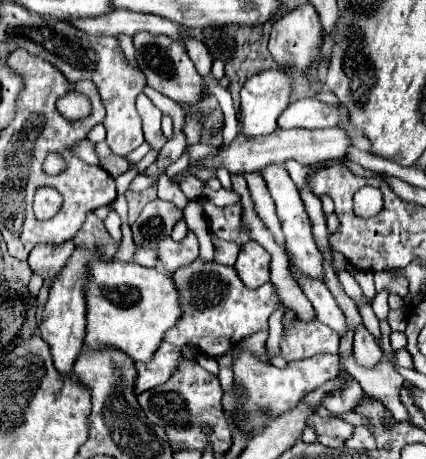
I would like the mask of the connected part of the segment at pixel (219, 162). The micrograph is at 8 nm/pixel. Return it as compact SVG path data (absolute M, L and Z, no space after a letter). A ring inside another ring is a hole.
M276 128L276 132L272 132L268 136L260 136L256 140L244 140L244 136L236 136L236 140L228 148L220 150L218 156L200 160L200 166L208 168L208 170L218 170L220 166L224 166L232 174L234 172L260 172L268 164L284 164L286 160L296 160L300 164L314 166L314 164L326 162L326 160L342 158L348 146L350 146L350 138L340 128L312 130L312 132L302 130L302 128L294 128L294 130Z

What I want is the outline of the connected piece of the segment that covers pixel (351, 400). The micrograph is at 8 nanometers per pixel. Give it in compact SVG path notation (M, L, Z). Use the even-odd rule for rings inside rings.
M354 380L352 384L348 384L348 388L344 388L344 392L334 392L324 398L322 405L334 416L340 416L352 412L362 400L364 400L364 390Z

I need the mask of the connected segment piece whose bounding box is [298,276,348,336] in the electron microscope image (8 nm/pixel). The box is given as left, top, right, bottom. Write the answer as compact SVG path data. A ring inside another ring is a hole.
M300 276L298 282L300 282L302 292L310 298L310 302L316 310L316 318L322 324L326 324L328 328L332 328L336 334L346 336L348 324L344 320L344 314L342 314L340 306L336 304L334 296L326 288L326 284L316 284L316 280L304 280L304 276Z

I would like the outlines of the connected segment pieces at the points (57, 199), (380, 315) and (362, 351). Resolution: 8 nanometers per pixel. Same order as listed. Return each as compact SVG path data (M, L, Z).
M38 188L34 196L34 216L38 220L52 218L62 208L62 196L54 188Z
M382 290L376 294L372 302L372 309L379 321L385 320L390 310L387 300L388 296L389 296L389 291Z
M358 324L354 332L354 356L364 368L372 368L382 360L382 350L364 324Z

